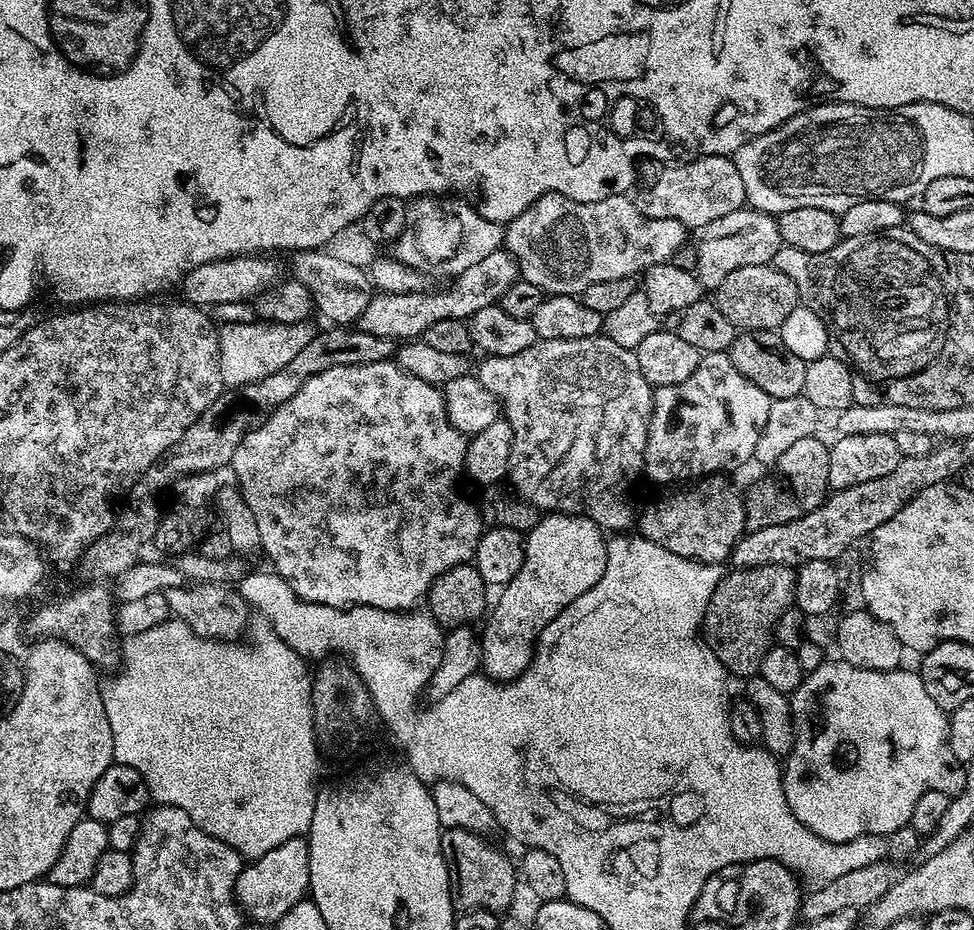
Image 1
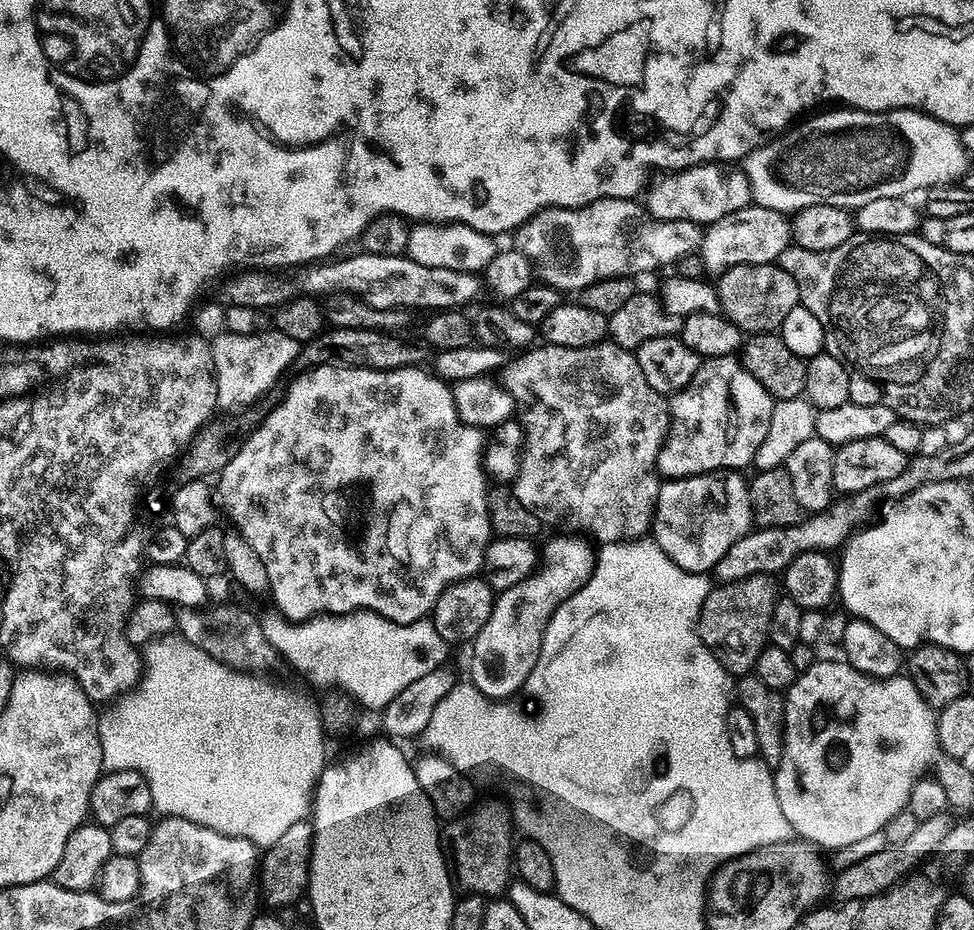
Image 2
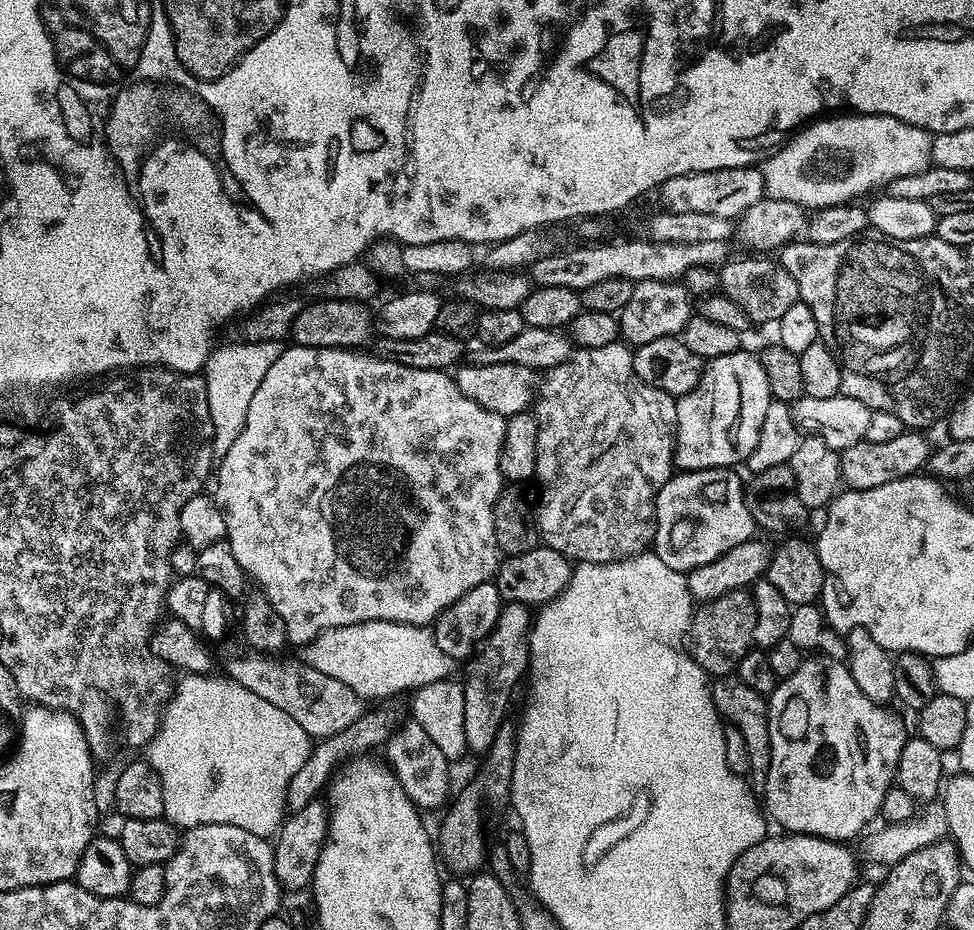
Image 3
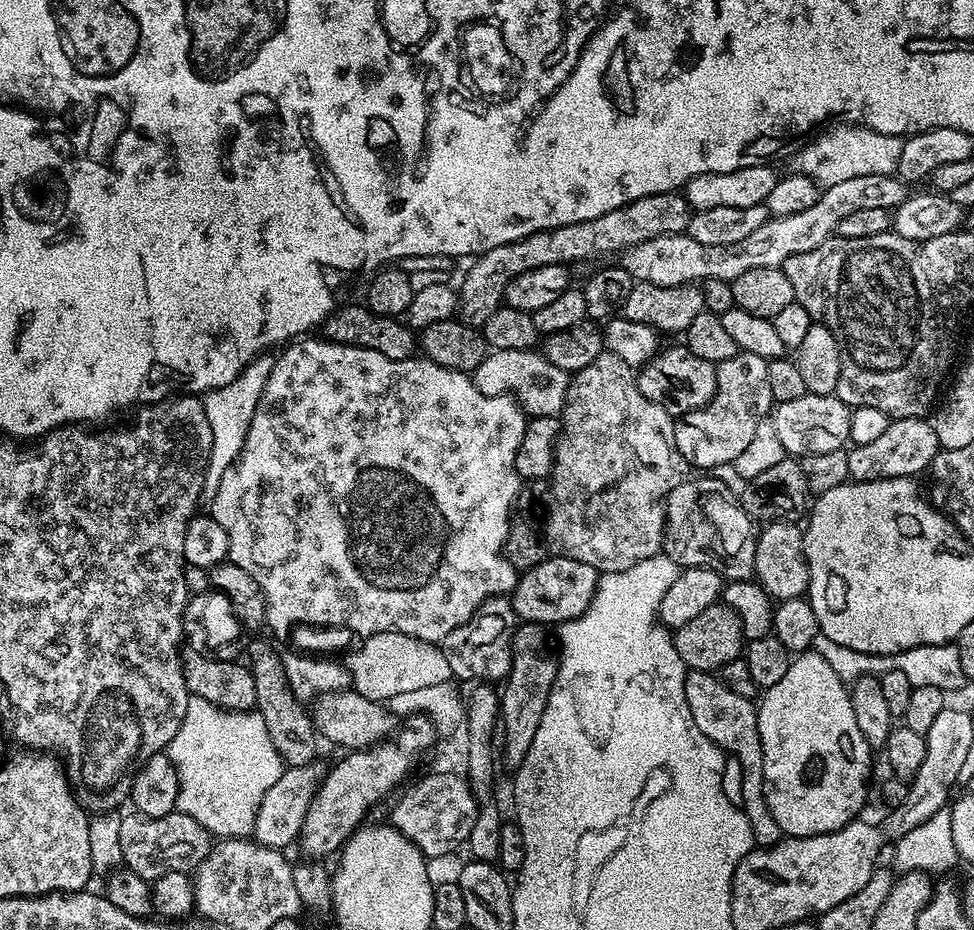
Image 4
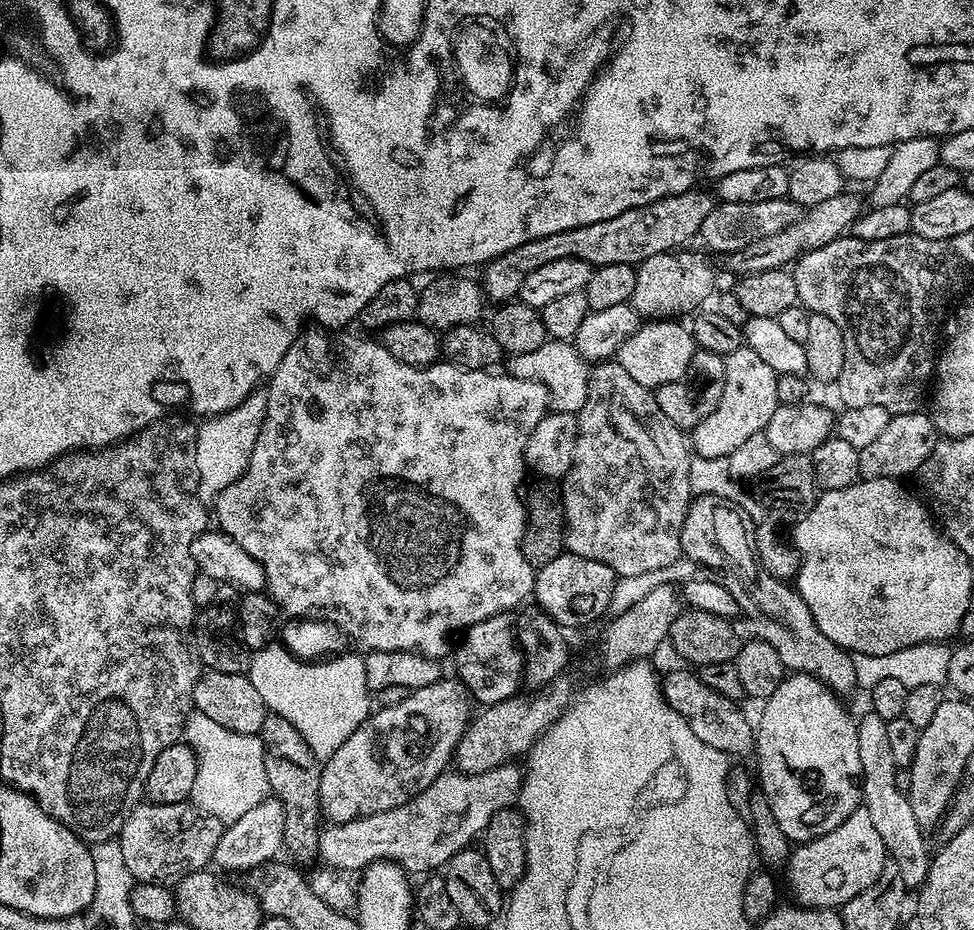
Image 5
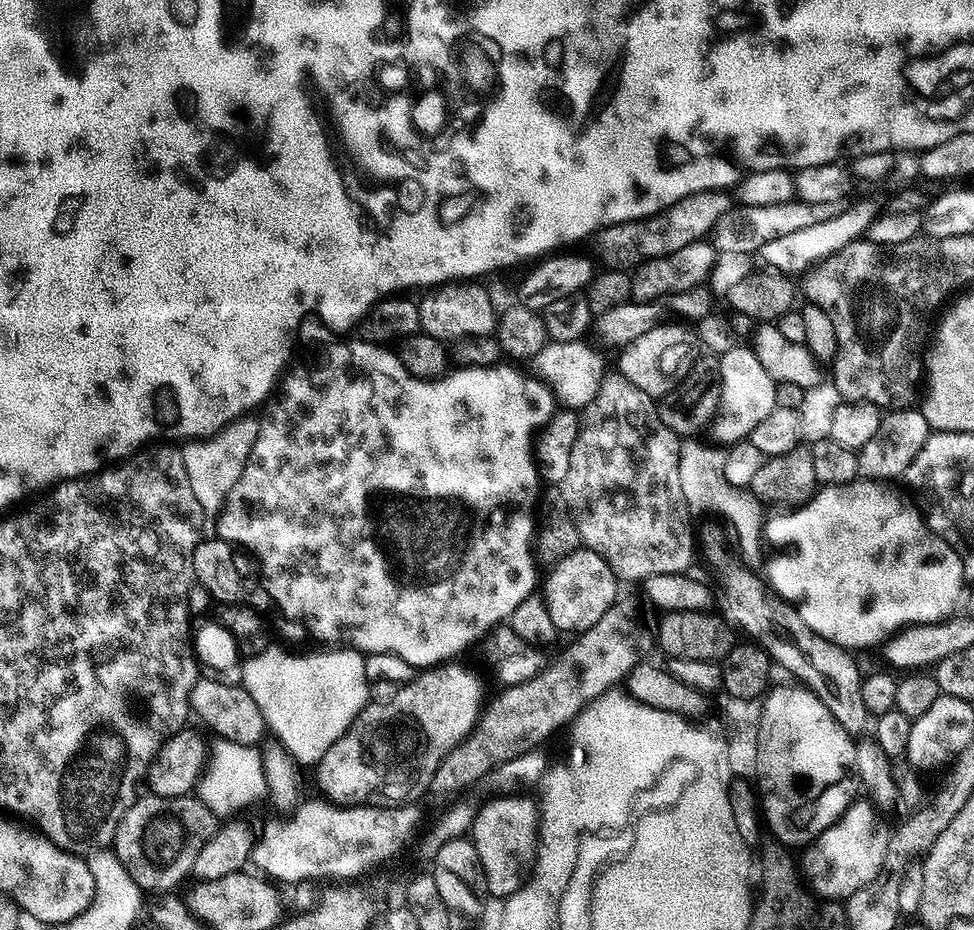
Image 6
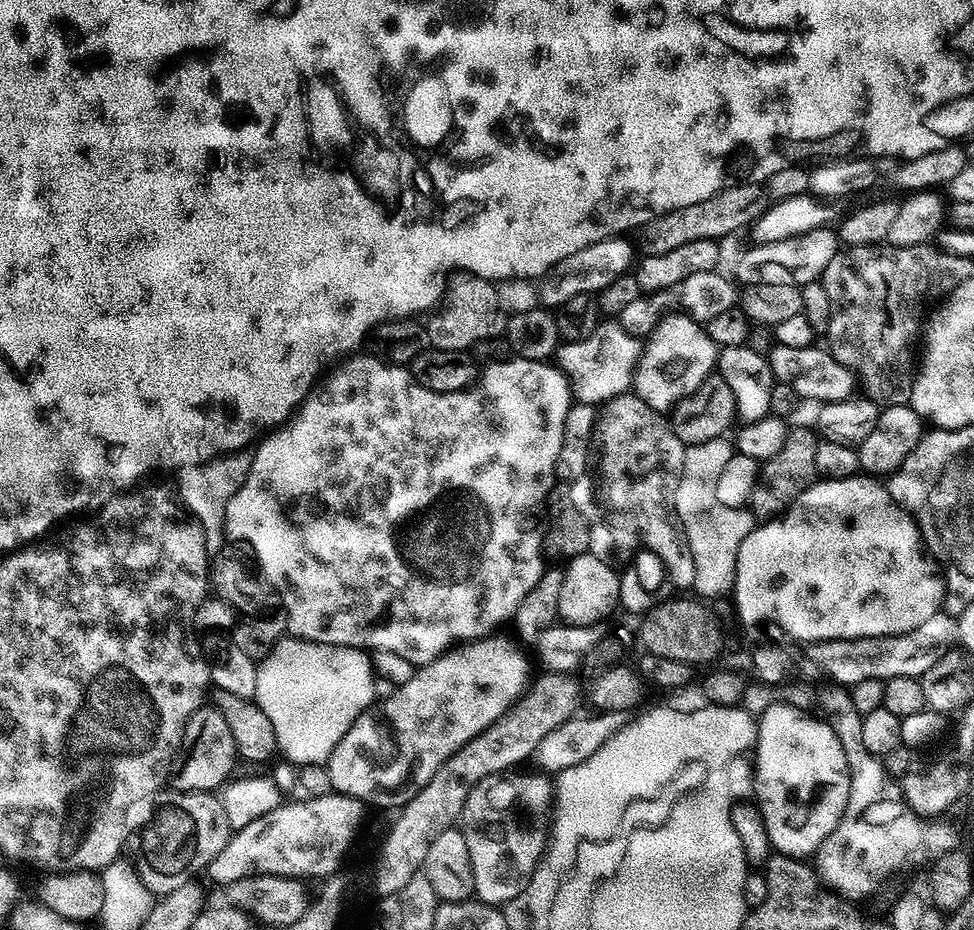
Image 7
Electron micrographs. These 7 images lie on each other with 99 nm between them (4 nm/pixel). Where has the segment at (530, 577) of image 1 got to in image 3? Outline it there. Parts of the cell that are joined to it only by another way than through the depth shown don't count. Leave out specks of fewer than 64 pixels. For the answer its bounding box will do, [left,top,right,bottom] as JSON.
[463,603,532,754]

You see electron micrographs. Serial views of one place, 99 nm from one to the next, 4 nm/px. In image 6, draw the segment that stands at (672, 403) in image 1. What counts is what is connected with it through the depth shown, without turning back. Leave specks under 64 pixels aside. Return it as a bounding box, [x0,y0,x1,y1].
[710,346,776,446]

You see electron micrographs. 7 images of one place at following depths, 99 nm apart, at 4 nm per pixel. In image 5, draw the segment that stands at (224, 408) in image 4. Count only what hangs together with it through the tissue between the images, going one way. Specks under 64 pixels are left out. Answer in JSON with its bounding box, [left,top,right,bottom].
[196,390,267,497]

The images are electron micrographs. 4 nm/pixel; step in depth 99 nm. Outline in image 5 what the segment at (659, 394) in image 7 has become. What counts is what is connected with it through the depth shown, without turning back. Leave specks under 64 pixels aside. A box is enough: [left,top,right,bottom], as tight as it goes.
[615,318,697,390]

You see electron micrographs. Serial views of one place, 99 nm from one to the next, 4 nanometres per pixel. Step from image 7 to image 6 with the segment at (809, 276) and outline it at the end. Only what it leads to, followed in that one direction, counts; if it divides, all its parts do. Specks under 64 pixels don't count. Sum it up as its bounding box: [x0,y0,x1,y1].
[758,200,881,278]

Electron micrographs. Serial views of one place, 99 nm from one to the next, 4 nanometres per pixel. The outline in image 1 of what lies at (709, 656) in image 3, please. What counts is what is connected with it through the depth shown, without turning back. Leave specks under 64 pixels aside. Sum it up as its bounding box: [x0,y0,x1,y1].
[702,564,796,677]

